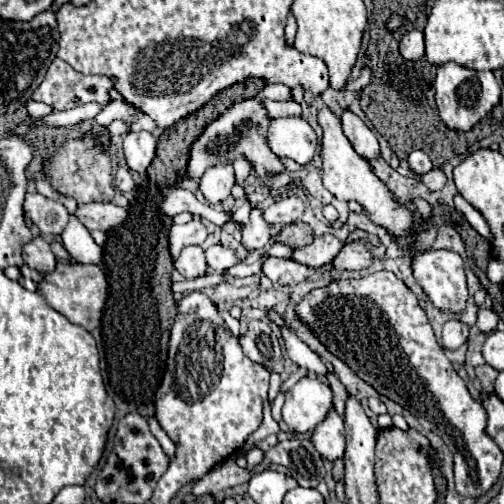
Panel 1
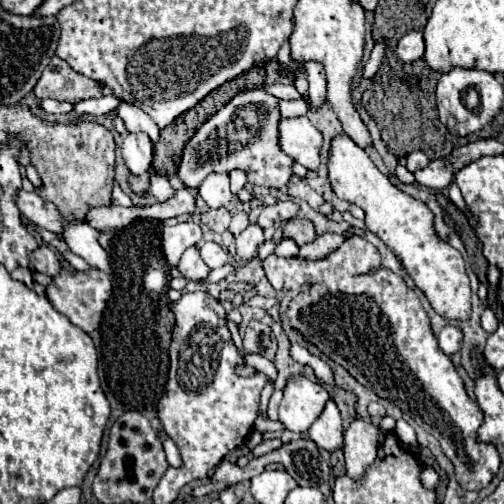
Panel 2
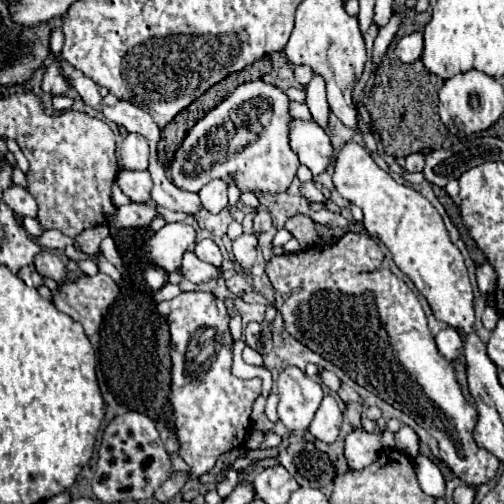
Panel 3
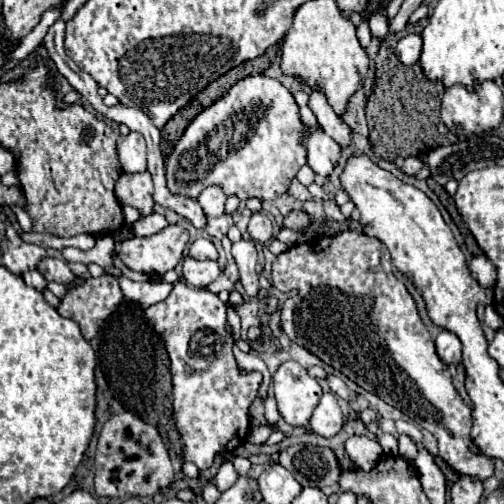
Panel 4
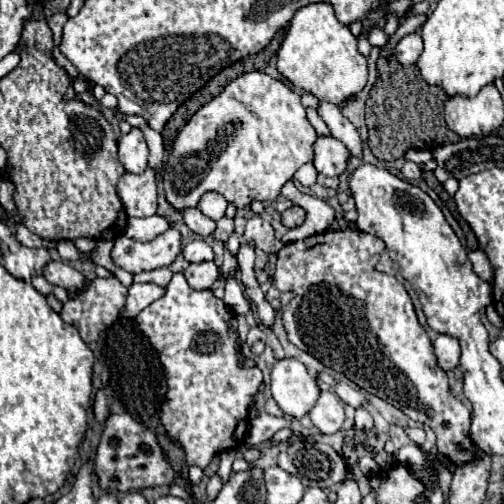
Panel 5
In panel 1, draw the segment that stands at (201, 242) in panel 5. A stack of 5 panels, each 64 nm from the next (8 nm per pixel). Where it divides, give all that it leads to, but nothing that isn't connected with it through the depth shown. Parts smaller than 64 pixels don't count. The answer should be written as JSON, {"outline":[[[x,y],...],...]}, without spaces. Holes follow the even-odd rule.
{"outline":[[[216,244],[216,246],[210,246],[206,250],[206,262],[218,270],[218,272],[224,272],[232,266],[238,266],[240,264],[240,258],[236,254],[234,248],[228,248],[228,246],[222,246],[222,244]]]}

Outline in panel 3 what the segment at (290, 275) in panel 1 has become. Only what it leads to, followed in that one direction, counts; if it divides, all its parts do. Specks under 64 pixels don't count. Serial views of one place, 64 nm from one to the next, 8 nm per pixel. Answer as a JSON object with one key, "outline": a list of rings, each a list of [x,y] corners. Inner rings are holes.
{"outline":[[[336,244],[326,248],[308,248],[298,254],[310,256],[272,256],[266,264],[266,274],[276,290],[292,290],[292,294],[298,294],[290,296],[280,310],[286,330],[310,350],[342,368],[356,384],[364,386],[368,392],[376,394],[394,408],[402,410],[418,426],[430,432],[440,442],[440,458],[452,468],[452,472],[462,480],[462,484],[476,488],[486,484],[496,474],[500,462],[496,456],[492,456],[488,450],[480,448],[472,440],[472,432],[476,428],[476,408],[464,398],[452,362],[440,356],[440,350],[428,328],[428,320],[416,294],[406,286],[404,280],[394,276],[390,270],[374,270],[360,274],[350,274],[348,270],[334,270]]]}

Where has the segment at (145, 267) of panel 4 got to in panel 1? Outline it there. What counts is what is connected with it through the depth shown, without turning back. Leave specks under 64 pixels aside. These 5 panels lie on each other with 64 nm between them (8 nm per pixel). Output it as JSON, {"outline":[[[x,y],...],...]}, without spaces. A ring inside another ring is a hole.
{"outline":[[[194,218],[192,222],[182,224],[182,226],[174,226],[170,230],[170,254],[172,254],[172,258],[176,258],[184,246],[202,244],[206,238],[208,238],[208,230],[200,218]]]}

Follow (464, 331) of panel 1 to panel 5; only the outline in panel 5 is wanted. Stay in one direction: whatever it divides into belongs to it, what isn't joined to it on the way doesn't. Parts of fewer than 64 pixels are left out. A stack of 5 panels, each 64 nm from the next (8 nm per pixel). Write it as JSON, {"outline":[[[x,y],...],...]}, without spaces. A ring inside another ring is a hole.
{"outline":[[[440,334],[434,340],[434,354],[436,354],[440,368],[444,368],[446,372],[454,370],[460,360],[460,344],[456,342],[456,338],[452,338],[448,334]]]}

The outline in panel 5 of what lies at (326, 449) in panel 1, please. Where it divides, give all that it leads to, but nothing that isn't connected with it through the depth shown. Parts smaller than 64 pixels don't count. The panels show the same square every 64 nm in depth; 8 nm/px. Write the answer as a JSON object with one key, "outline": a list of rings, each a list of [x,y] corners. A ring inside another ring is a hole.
{"outline":[[[324,390],[316,406],[310,410],[310,420],[322,434],[336,434],[344,422],[344,408],[340,398],[334,392]]]}

